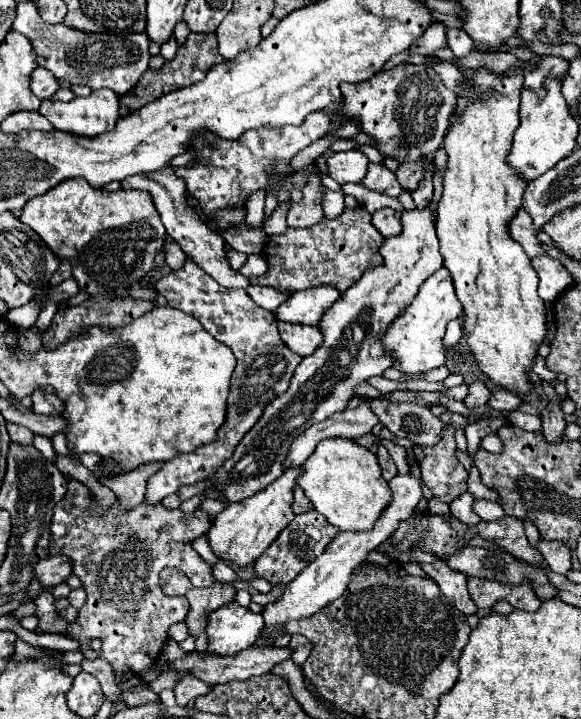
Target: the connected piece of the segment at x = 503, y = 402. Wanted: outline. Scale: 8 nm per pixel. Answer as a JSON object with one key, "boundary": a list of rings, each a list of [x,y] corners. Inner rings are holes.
{"boundary":[[[498,390],[498,392],[492,392],[490,400],[488,400],[488,406],[496,408],[496,410],[502,410],[502,412],[512,412],[516,408],[520,408],[524,404],[524,400],[512,392],[506,392],[506,390]]]}

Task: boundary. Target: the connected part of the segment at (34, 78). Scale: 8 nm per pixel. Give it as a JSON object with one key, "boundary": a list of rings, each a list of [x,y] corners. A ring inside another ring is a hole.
{"boundary":[[[36,68],[36,70],[32,72],[32,76],[30,76],[30,90],[32,90],[40,100],[52,98],[58,88],[60,88],[60,86],[58,86],[58,82],[56,82],[56,78],[54,78],[52,72],[48,72],[48,70],[44,70],[44,68]]]}

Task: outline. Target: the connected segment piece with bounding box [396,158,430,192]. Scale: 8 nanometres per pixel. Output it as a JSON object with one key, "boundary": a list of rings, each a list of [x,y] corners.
{"boundary":[[[424,158],[424,160],[416,160],[412,164],[400,164],[398,170],[396,170],[396,176],[400,180],[400,184],[412,192],[416,188],[416,184],[424,178],[424,172],[426,172],[426,160],[430,158]]]}

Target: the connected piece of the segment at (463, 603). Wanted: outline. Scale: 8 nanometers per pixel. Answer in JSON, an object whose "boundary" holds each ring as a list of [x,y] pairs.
{"boundary":[[[436,560],[432,564],[424,564],[422,570],[438,584],[440,592],[444,594],[444,598],[456,606],[460,612],[464,612],[466,616],[476,614],[478,608],[472,602],[468,588],[466,588],[466,580],[468,576],[462,572],[456,572],[452,568],[448,568],[448,564],[444,560]]]}

